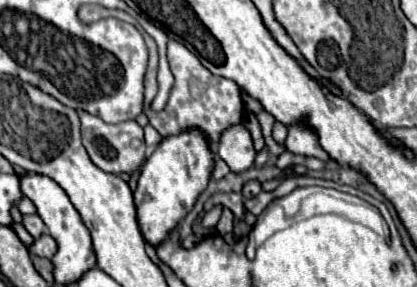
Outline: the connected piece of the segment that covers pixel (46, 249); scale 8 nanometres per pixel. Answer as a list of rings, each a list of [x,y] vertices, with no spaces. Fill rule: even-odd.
[[[43,234],[39,240],[33,242],[33,246],[29,248],[31,252],[35,252],[37,256],[43,256],[43,258],[53,258],[55,252],[57,252],[57,242],[49,236],[49,234]]]

